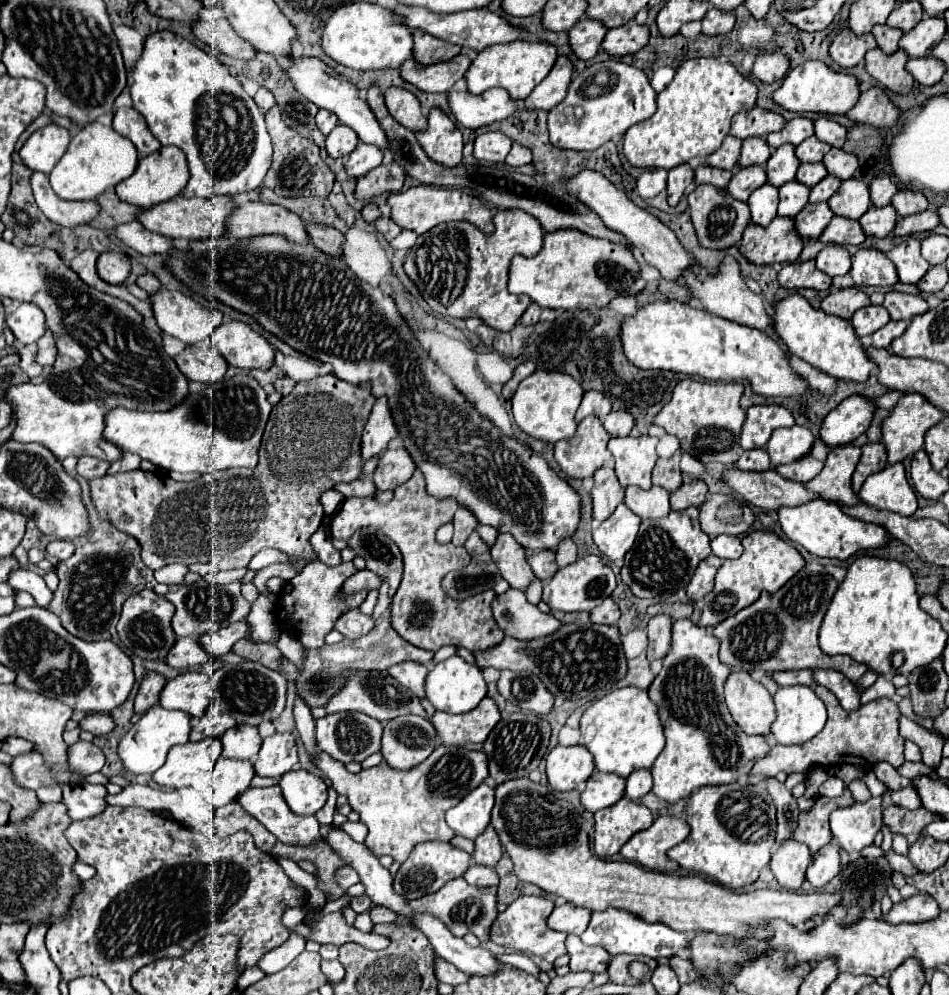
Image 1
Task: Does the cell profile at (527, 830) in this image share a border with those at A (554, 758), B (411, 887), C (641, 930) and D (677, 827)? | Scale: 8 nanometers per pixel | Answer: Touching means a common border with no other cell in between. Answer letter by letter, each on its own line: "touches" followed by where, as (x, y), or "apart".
A: touches (554, 791)
B: apart
C: touches (644, 919)
D: touches (647, 868)

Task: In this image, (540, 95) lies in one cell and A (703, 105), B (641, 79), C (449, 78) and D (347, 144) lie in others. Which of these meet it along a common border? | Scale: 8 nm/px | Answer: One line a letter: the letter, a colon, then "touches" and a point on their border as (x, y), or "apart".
A: apart
B: touches (566, 93)
C: apart
D: apart

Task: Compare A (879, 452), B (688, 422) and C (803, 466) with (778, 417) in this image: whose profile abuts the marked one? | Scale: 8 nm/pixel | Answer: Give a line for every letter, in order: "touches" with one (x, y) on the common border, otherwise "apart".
A: apart
B: touches (740, 432)
C: apart

